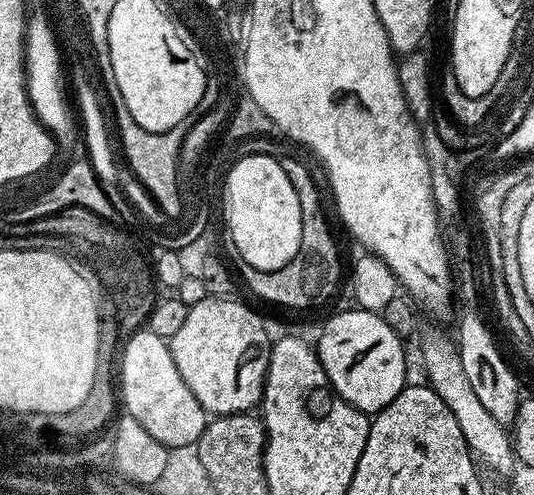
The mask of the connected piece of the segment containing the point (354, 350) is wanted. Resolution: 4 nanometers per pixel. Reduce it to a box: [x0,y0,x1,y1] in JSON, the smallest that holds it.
[317,307,408,414]

